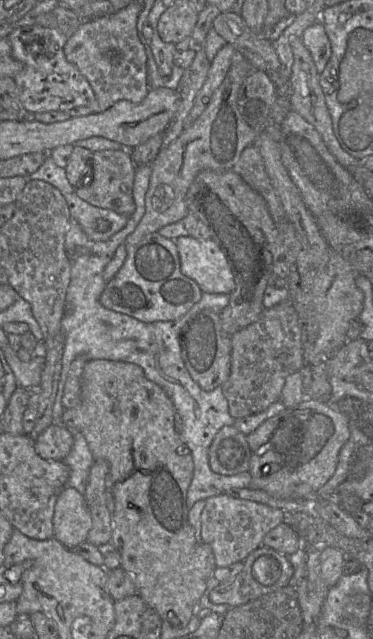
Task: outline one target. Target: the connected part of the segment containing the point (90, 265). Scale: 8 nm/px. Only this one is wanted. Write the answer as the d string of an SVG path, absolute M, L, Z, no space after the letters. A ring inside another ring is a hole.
M151 164L136 167L133 200L135 211L128 216L123 229L106 241L89 243L88 247L72 258L70 283L65 300L65 313L61 320L64 334L64 347L61 358L61 375L52 409L52 423L62 425L61 416L64 412L62 397L65 381L71 362L78 355L85 355L88 360L105 359L123 361L139 365L147 379L159 385L172 400L176 410L176 428L182 440L191 451L194 471L187 491L188 521L195 529L195 538L199 543L201 537L201 514L206 499L223 494L232 488L248 488L251 485L249 471L232 476L218 474L209 465L209 448L223 426L234 425L235 419L229 413L228 401L221 386L212 391L203 390L190 376L181 356L180 334L183 327L197 313L204 309L212 309L220 313L229 303L229 294L211 294L203 292L200 300L183 316L172 321L142 322L131 316L105 308L99 298L106 287L103 271L112 259L116 249L125 242L142 218L145 210L145 194L151 177Z

